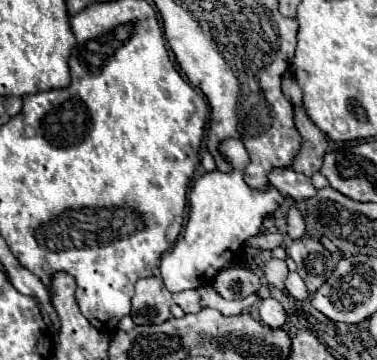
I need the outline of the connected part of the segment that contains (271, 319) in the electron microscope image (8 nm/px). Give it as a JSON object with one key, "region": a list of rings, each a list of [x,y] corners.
{"region":[[[273,296],[269,298],[263,298],[261,304],[259,304],[259,314],[261,314],[261,320],[271,326],[271,328],[281,328],[285,326],[285,308],[279,300],[275,300]]]}

